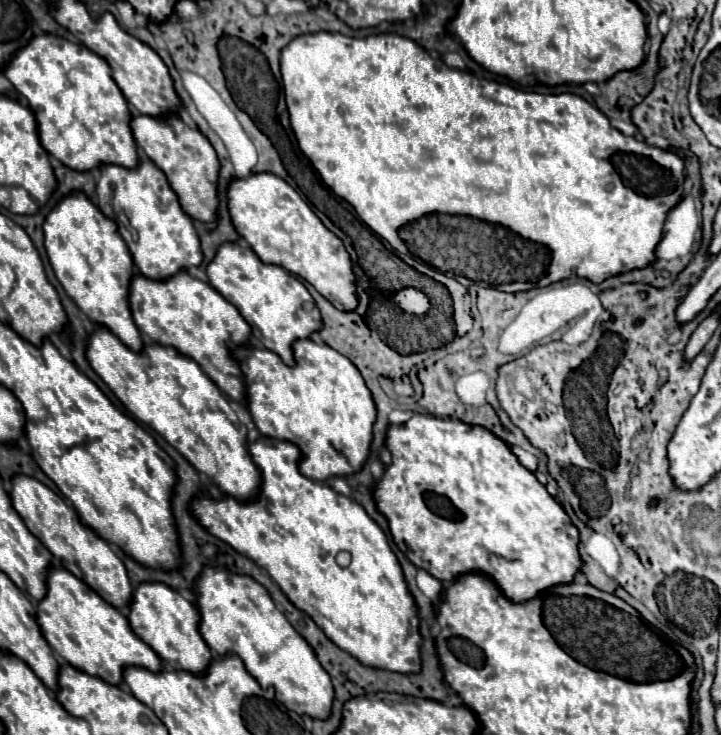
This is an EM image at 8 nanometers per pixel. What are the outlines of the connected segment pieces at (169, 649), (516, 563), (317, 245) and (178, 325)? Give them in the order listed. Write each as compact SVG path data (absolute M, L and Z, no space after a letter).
M140 584L128 604L128 622L134 634L144 640L168 668L186 668L188 672L202 672L212 660L212 652L198 632L198 610L192 602L182 598L166 584Z
M414 414L410 418L410 422L404 422L400 426L396 426L394 430L388 430L388 438L386 438L386 448L392 454L392 462L384 468L382 478L376 482L374 488L374 502L376 502L376 510L388 520L392 538L396 542L396 546L410 558L410 562L416 568L422 568L426 572L430 572L434 578L438 580L454 580L460 574L466 572L482 572L488 574L496 580L496 584L502 588L502 592L514 600L514 602L526 602L530 598L534 598L538 592L556 586L556 584L566 584L572 582L574 574L580 570L582 560L578 554L578 530L572 526L570 518L566 516L566 512L562 510L562 506L546 492L544 484L540 484L536 480L536 476L526 470L516 456L510 452L510 448L496 438L492 432L480 428L480 426L468 426L460 420L450 420L450 418L436 418L436 416L422 416L422 414Z
M272 172L250 174L248 178L232 178L228 186L228 212L236 232L250 244L258 258L266 264L278 264L310 282L338 310L354 310L356 286L350 256L344 244L320 222L312 208Z
M180 270L166 280L150 280L136 274L130 280L130 308L136 326L150 342L172 346L182 356L192 358L224 394L244 404L242 372L232 358L232 350L240 344L248 344L250 326L208 282L192 278L186 270Z

